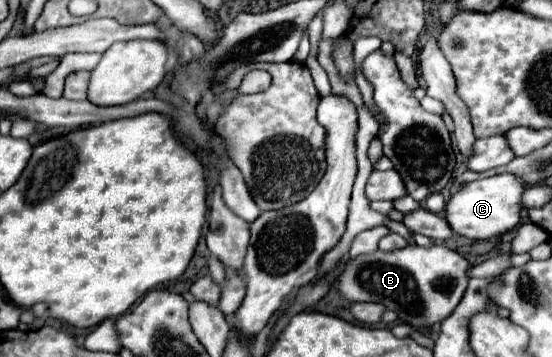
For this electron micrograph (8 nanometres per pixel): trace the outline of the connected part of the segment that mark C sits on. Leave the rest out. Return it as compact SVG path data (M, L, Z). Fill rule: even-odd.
M502 173L502 175L494 175L494 177L466 183L448 201L446 219L458 235L464 235L470 239L490 239L490 237L508 233L520 223L524 187L526 185L518 177L512 177L510 173Z

